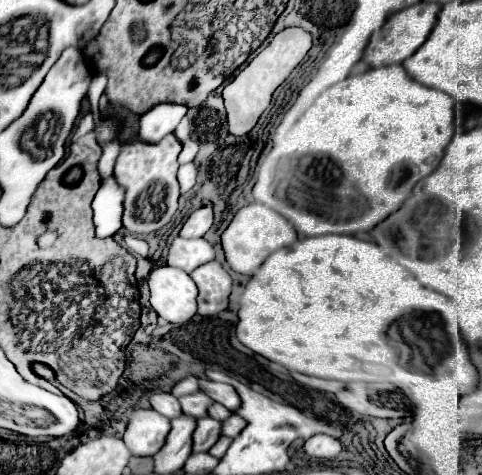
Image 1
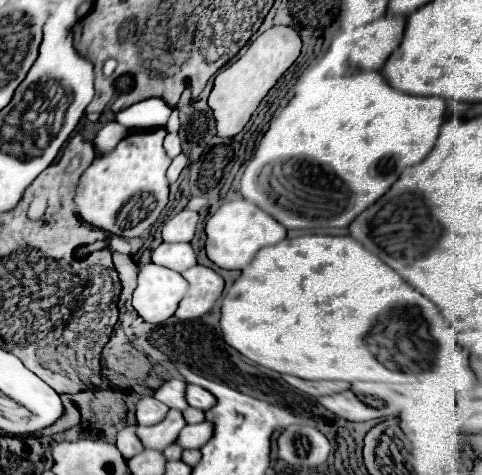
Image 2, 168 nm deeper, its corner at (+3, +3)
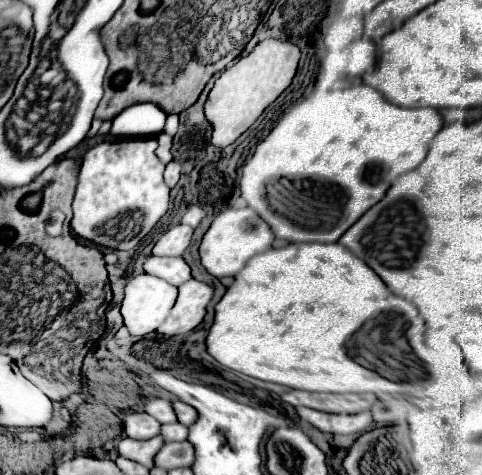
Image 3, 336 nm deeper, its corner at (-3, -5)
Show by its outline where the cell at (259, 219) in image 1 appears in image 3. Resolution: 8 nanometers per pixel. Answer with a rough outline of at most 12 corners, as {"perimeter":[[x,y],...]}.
{"perimeter":[[251,208],[215,216],[199,246],[217,278],[235,276],[275,234]]}

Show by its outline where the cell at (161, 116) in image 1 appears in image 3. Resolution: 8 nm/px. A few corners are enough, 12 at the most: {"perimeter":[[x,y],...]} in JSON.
{"perimeter":[[135,104],[113,118],[113,136],[157,136],[167,114]]}

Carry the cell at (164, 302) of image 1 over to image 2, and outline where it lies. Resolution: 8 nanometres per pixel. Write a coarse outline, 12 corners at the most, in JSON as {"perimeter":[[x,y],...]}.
{"perimeter":[[157,264],[139,268],[131,304],[145,322],[175,314],[189,284]]}

